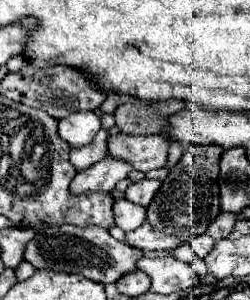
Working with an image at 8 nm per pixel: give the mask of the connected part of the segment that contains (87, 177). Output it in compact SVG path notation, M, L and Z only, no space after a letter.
M107 156L95 162L91 168L77 172L75 178L71 180L69 190L71 194L83 194L83 192L107 192L109 194L119 180L129 176L131 170L133 170L131 164Z

